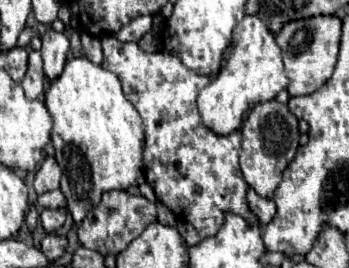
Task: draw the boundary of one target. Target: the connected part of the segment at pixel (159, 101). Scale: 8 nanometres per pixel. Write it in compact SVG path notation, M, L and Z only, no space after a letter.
M106 36L102 40L102 50L104 50L104 62L100 66L114 72L120 78L126 98L134 104L134 108L142 116L146 132L146 146L144 146L144 164L148 170L146 182L152 184L158 202L170 208L178 218L190 222L198 230L200 238L214 236L220 230L226 210L240 216L250 216L250 208L246 202L248 184L238 166L242 134L240 130L228 136L214 134L210 128L202 124L196 108L196 96L212 80L212 76L188 70L182 64L182 60L174 54L168 52L148 54L136 42L118 42L114 36Z

